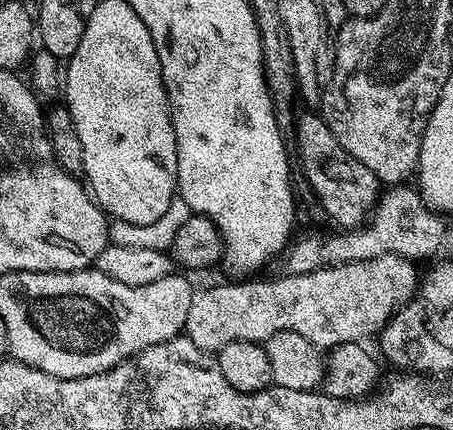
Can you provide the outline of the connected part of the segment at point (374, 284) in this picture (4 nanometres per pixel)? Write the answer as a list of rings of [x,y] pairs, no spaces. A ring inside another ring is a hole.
[[[385,254],[381,258],[369,258],[361,262],[349,262],[348,264],[332,264],[329,268],[318,268],[312,272],[306,272],[300,276],[290,274],[282,274],[276,280],[247,280],[244,284],[219,284],[216,288],[203,288],[194,293],[191,297],[191,305],[189,306],[189,314],[185,318],[185,326],[183,332],[193,342],[193,346],[197,346],[203,352],[217,354],[225,346],[229,346],[229,342],[237,342],[238,340],[254,340],[256,342],[265,342],[273,334],[278,332],[292,332],[293,334],[301,334],[301,338],[305,338],[309,342],[313,342],[313,346],[320,350],[330,350],[336,348],[339,344],[357,344],[366,341],[366,336],[374,337],[383,331],[383,328],[392,316],[409,303],[415,297],[416,291],[421,283],[421,272],[415,269],[416,265],[412,261],[405,259],[403,256],[394,256],[393,254]]]

